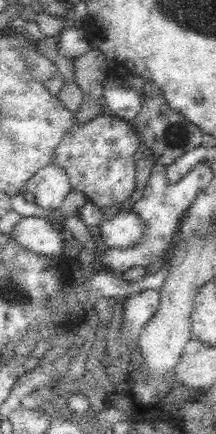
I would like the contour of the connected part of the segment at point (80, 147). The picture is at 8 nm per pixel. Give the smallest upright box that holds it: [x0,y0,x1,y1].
[51,115,141,208]

